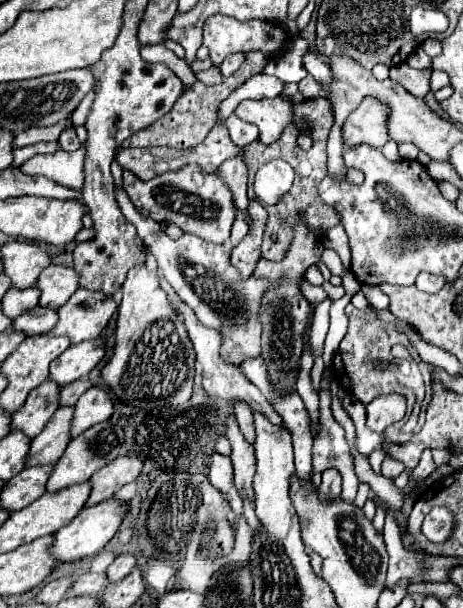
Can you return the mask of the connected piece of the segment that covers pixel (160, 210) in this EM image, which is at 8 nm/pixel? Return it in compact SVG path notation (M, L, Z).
M186 166L180 172L168 172L142 182L130 170L124 170L124 190L130 194L142 216L156 222L172 222L184 232L200 236L212 244L224 244L230 238L234 210L230 210L230 192L216 174L202 174L198 166Z

